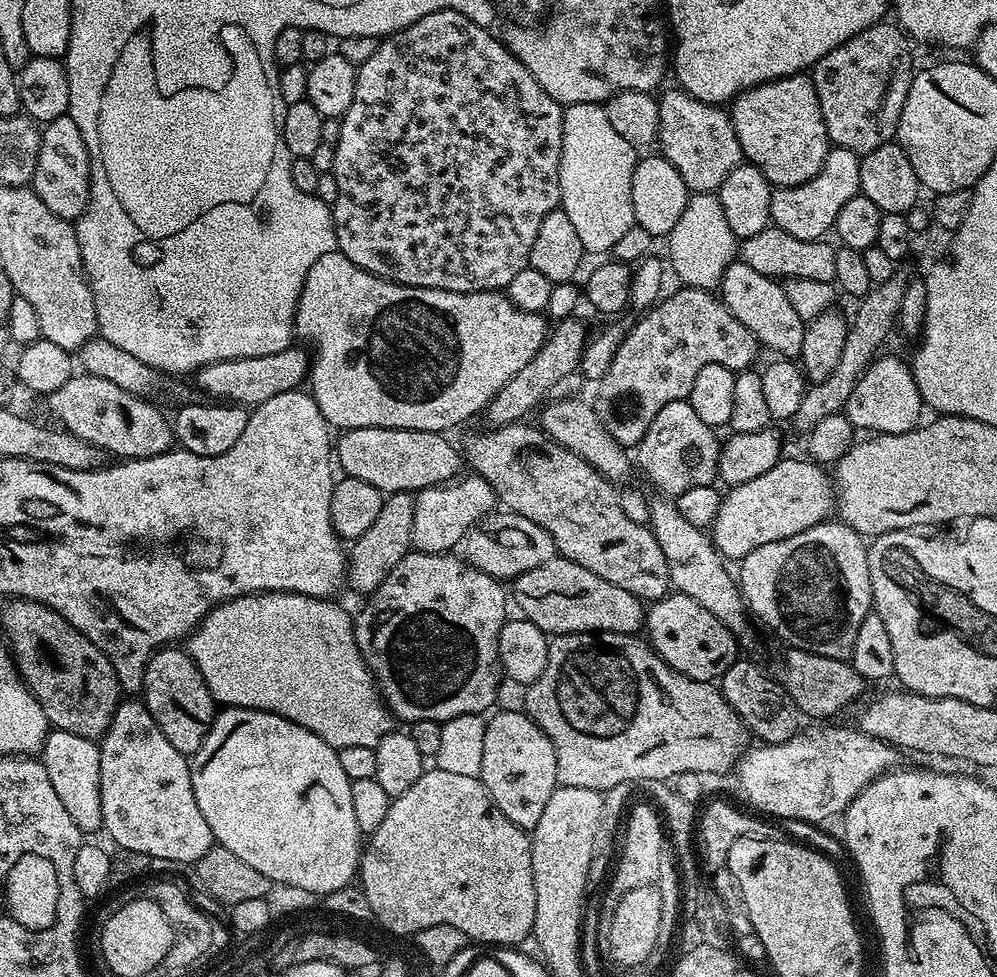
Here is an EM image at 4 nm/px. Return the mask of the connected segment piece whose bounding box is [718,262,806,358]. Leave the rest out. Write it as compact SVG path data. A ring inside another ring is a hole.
M733 262L724 272L718 285L718 295L725 306L754 334L757 345L766 347L772 354L784 358L799 357L802 350L802 338L806 321L798 318L798 310L790 306L790 298L786 298L783 283L779 279L758 274L758 270L746 266L743 262Z

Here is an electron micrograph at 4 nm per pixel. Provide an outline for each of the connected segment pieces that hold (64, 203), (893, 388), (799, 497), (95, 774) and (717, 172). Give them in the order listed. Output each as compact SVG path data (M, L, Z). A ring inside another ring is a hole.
M66 115L43 125L37 168L30 181L32 191L38 194L38 198L42 198L42 202L46 202L49 210L58 214L58 218L75 222L88 205L88 183L91 181L88 147L82 138L82 130L78 130L78 122L74 122L72 116Z
M884 356L872 361L866 371L856 381L854 390L844 407L844 415L852 427L868 434L906 434L921 423L920 411L925 411L926 405L920 399L920 391L914 382L912 369L896 356Z
M782 458L766 474L758 474L758 478L750 478L750 482L742 482L738 486L728 488L723 493L718 514L710 529L712 543L716 545L721 556L732 562L739 562L758 546L766 546L770 542L778 542L790 538L794 534L802 534L802 530L810 530L816 524L823 524L834 512L834 484L821 465L807 459L788 460Z
M55 730L49 731L42 749L42 763L46 770L46 775L50 777L50 786L54 786L54 791L58 793L58 799L61 800L62 807L70 813L74 826L78 826L81 834L96 831L99 833L104 826L102 822L102 790L100 789L99 743L95 740L78 738L78 734L66 734Z
M672 86L665 96L659 97L659 102L659 151L678 170L689 193L715 193L726 174L742 162L731 115L723 107L694 98L679 86Z

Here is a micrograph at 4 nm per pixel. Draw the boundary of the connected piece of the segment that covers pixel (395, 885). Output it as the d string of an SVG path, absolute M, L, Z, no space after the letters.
M429 767L422 774L422 778L418 778L418 782L414 782L414 786L410 786L410 790L406 790L406 794L395 797L382 826L378 826L378 830L374 830L363 845L358 869L358 887L370 902L370 910L373 911L375 923L380 923L386 931L393 932L396 936L412 938L415 937L416 932L442 923L462 930L462 933L468 936L469 941L481 940L484 944L490 944L489 946L520 946L523 945L524 939L532 936L535 898L532 842L529 833L525 829L519 828L517 824L510 823L497 810L496 803L488 797L488 791L475 775L467 776L464 772L451 772L448 768Z

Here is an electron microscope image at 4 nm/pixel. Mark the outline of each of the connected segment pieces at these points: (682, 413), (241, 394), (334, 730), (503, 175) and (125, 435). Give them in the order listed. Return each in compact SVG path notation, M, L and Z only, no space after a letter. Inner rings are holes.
M687 400L670 402L654 414L650 430L646 430L642 442L635 445L634 460L640 463L645 478L660 491L657 493L675 498L686 494L686 490L694 490L694 486L706 486L717 479L722 444L719 439L716 441L716 436L717 429L702 422Z
M289 346L280 352L223 360L220 363L207 364L195 373L196 384L205 392L205 397L216 402L231 402L236 406L255 406L274 398L274 394L286 394L297 391L305 383L310 372L310 352L307 347Z
M261 592L255 596L239 596L233 600L226 600L211 612L205 614L203 620L192 629L186 640L186 651L188 657L195 662L206 686L210 690L213 700L217 705L229 708L257 708L263 712L273 712L322 738L334 749L342 749L346 746L370 746L375 748L376 744L387 732L393 731L394 717L381 693L378 685L372 678L372 672L366 666L362 654L356 645L356 629L353 617L348 616L344 608L336 605L337 601L332 598L321 598L318 596L303 596L297 592Z
M438 10L418 18L400 32L383 37L376 51L356 69L354 98L340 121L342 134L334 146L332 177L338 182L338 198L330 205L336 227L336 246L350 262L373 272L383 280L415 288L437 288L451 292L495 292L507 289L518 270L528 267L530 246L538 238L542 218L560 207L560 159L564 108L522 66L522 62L505 46L503 39L492 37L487 28L470 22L454 10Z
M74 374L68 379L66 386L58 386L58 390L54 390L46 397L48 412L56 419L53 421L59 427L94 446L98 446L106 454L112 455L113 452L116 458L123 458L124 460L150 458L167 452L173 447L173 421L169 417L167 420L152 403L151 399L135 396L126 390L122 390L122 386L114 386L114 382L106 382L106 378L98 378L87 374Z

